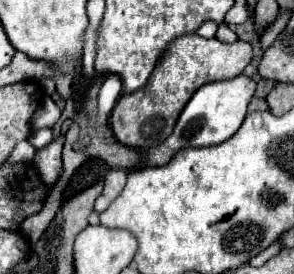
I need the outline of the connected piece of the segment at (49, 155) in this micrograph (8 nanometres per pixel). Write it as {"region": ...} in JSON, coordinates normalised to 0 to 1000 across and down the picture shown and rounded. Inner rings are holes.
{"region":[[[204,489],[163,533],[129,547],[116,569],[116,599],[156,672],[184,672],[197,657],[211,613],[211,533],[218,533],[218,489]]]}

